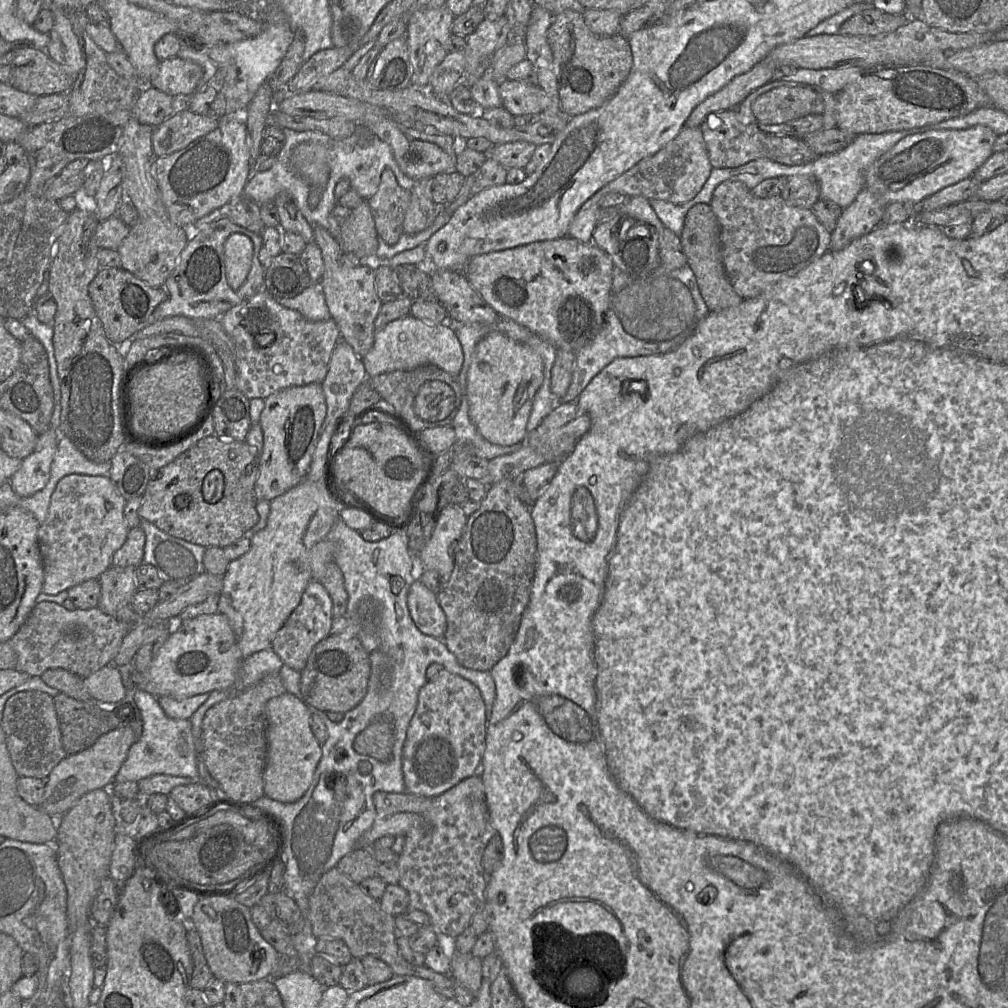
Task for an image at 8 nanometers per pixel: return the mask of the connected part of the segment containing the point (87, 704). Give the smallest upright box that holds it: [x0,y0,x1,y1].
[52,683,143,755]

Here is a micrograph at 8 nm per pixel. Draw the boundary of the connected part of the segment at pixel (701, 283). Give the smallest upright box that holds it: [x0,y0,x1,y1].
[680,203,743,311]

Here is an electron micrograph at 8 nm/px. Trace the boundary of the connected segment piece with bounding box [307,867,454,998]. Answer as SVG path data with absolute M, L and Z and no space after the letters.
M338 868L324 874L309 896L307 919L315 937L341 939L349 948L354 959L373 955L392 969L394 975L416 976L432 983L444 998L454 998L453 978L439 974L425 965L417 966L408 962L400 953L394 933L394 916L386 913L379 901L364 893L360 885Z

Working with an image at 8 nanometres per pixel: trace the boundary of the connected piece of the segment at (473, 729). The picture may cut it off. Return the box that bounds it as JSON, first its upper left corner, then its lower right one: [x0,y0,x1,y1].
[402,669,487,797]

